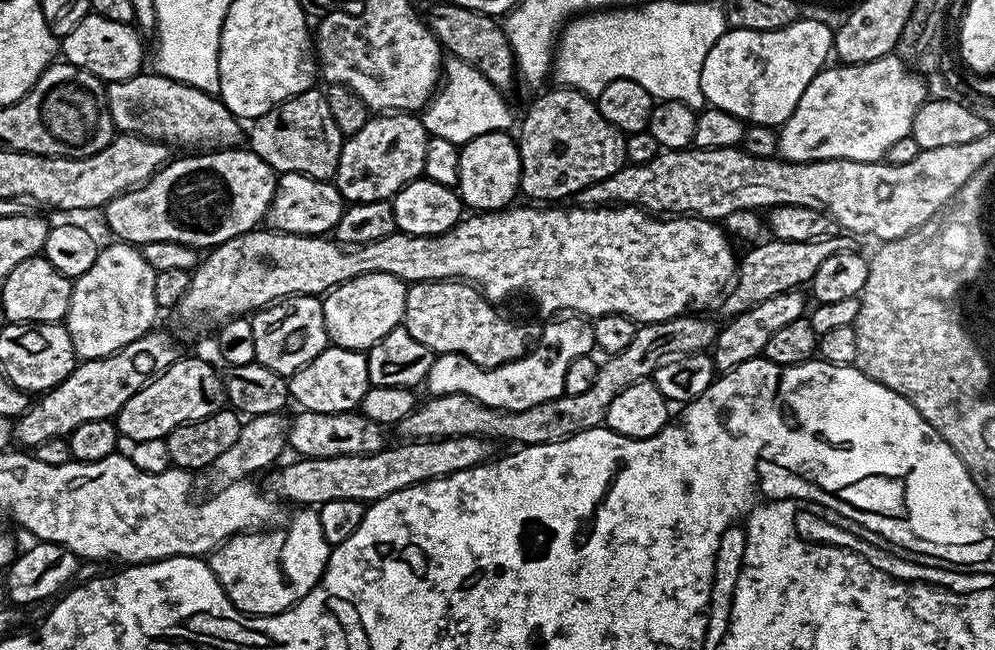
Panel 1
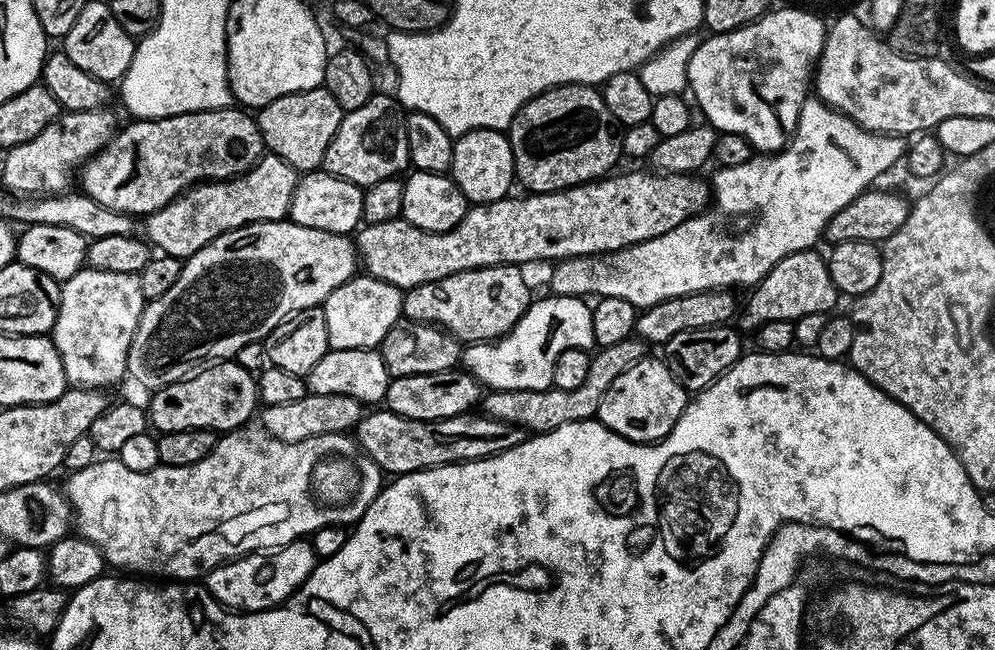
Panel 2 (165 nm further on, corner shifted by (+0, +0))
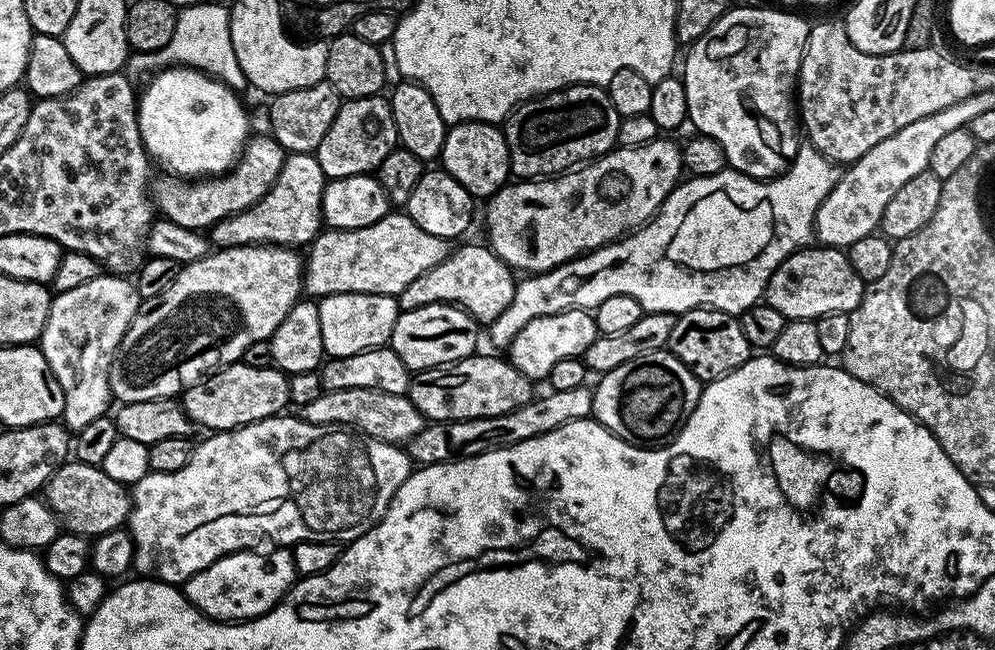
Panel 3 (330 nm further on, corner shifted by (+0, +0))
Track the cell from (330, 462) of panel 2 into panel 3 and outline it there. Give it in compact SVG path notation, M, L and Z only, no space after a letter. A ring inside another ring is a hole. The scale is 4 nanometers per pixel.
M288 415L271 416L241 428L232 428L229 432L212 432L205 435L208 437L201 444L197 443L193 447L190 462L186 462L186 466L182 466L182 470L174 470L174 474L151 471L146 478L131 485L132 512L128 515L126 527L131 532L132 540L136 544L134 568L141 577L180 586L194 574L206 570L206 566L210 566L218 558L229 556L231 552L255 549L260 546L263 540L269 540L269 545L272 546L295 546L302 540L351 542L357 540L362 534L366 534L366 530L370 530L372 525L382 519L390 506L392 496L396 493L396 488L402 486L402 482L406 482L408 473L413 471L414 464L407 451L403 447L388 444L385 440L368 436L364 432L353 430L348 426L311 424L299 415Z

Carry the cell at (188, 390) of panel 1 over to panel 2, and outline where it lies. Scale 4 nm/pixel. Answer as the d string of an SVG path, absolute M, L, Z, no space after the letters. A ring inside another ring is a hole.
M235 359L225 360L223 362L213 363L211 366L205 366L200 369L199 372L196 373L195 376L189 376L187 380L179 380L178 382L174 382L170 386L166 386L165 388L157 388L155 391L151 393L152 401L149 404L146 404L146 411L148 414L148 418L151 424L151 427L155 429L157 433L163 434L165 432L177 432L178 430L190 430L191 428L210 428L213 432L217 434L227 434L237 428L245 427L249 423L248 420L257 415L258 407L256 408L256 404L258 405L258 380L253 373L248 372L241 364L236 363Z

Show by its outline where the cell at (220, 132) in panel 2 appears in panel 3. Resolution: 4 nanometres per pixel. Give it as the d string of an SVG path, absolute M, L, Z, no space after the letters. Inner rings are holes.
M256 134L245 143L240 159L223 176L191 180L164 174L157 184L155 181L151 185L150 196L158 212L160 207L163 219L178 226L210 230L222 218L230 218L257 204L274 186L278 174L282 174L285 155L284 147L271 134Z

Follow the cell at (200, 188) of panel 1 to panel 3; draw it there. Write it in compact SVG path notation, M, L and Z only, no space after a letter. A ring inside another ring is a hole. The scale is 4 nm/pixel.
M290 152L285 155L282 174L270 186L270 190L257 204L234 214L230 218L222 218L210 229L210 240L217 249L237 248L247 244L271 244L273 246L297 246L296 244L311 245L312 241L320 235L322 231L322 194L326 177L322 166L318 166L315 155L310 152Z

